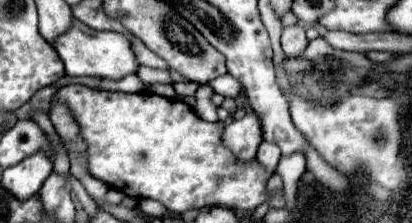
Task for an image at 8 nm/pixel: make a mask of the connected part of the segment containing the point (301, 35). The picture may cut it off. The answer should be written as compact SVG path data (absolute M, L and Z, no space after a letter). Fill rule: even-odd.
M300 25L282 31L282 49L288 55L288 59L302 59L306 47L308 47L308 39Z

